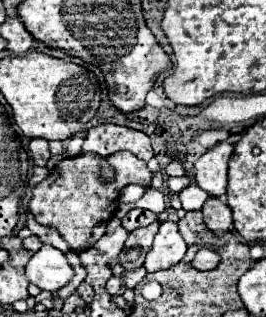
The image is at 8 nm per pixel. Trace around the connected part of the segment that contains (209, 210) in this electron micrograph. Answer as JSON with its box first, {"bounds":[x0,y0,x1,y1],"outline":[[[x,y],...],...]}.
{"bounds":[202,197,234,233],"outline":[[[208,197],[208,201],[202,207],[202,213],[204,213],[204,221],[210,231],[226,233],[234,229],[232,211],[220,197]]]}

